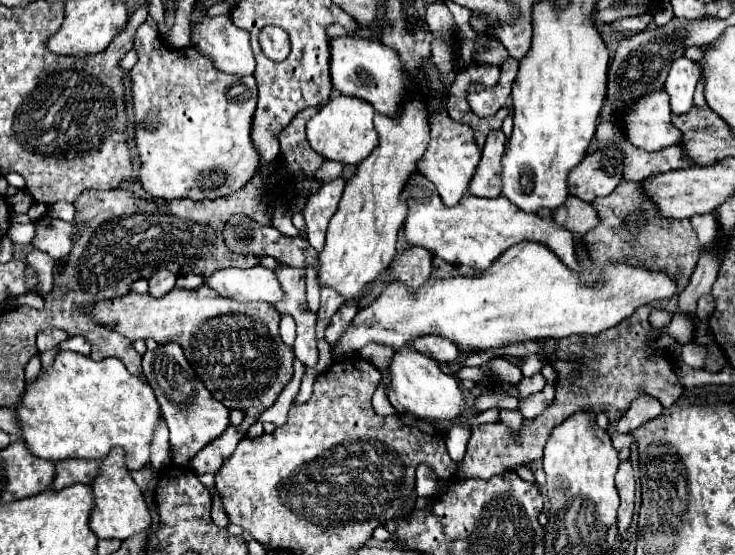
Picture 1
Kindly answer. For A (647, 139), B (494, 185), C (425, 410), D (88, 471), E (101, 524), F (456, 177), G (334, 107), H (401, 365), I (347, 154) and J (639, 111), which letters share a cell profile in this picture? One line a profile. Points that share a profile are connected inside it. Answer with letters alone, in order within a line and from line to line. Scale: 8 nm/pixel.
A J
B
C H
D
E
F
G I

